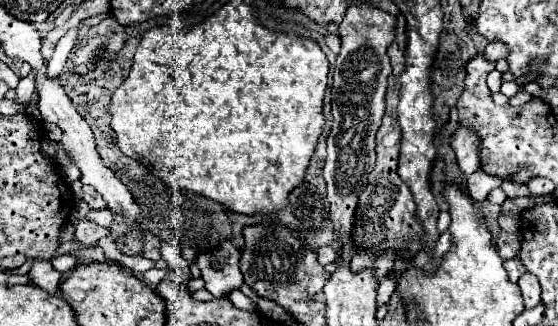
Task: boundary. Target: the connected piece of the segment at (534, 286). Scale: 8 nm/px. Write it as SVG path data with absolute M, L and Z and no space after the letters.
M523 273L519 277L517 285L521 289L521 295L523 295L523 301L525 301L525 309L531 309L541 301L541 287L539 287L539 279L535 275Z

